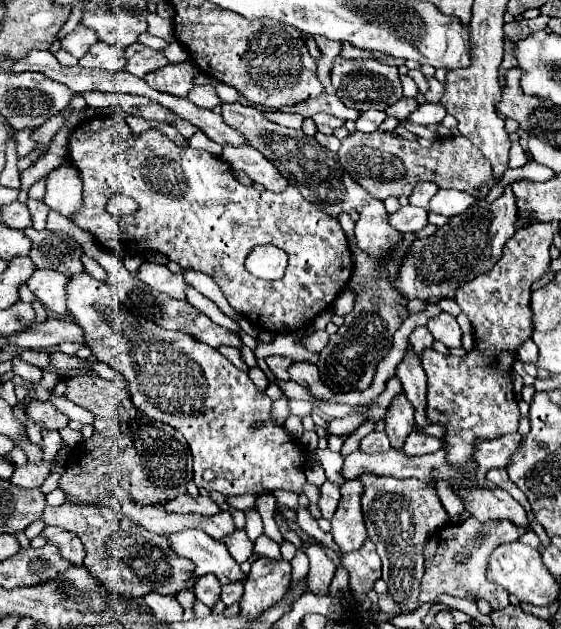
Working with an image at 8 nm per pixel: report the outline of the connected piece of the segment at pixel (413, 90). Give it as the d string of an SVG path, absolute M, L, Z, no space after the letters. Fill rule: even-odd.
M408 75L400 76L403 96L407 98L415 98L419 93L419 90L415 82Z

